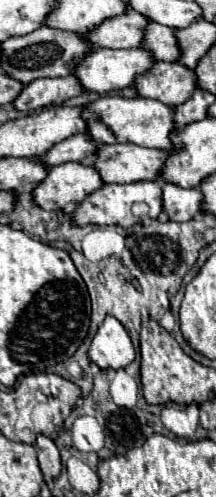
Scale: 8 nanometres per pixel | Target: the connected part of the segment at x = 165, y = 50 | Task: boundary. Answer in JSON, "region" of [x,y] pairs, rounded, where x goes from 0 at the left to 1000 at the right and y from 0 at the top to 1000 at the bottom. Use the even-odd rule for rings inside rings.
{"region":[[[731,44],[685,48],[685,85],[667,85],[676,101],[722,109],[722,121],[750,125],[815,125],[833,117],[833,97],[815,80],[815,56],[741,52]]]}

